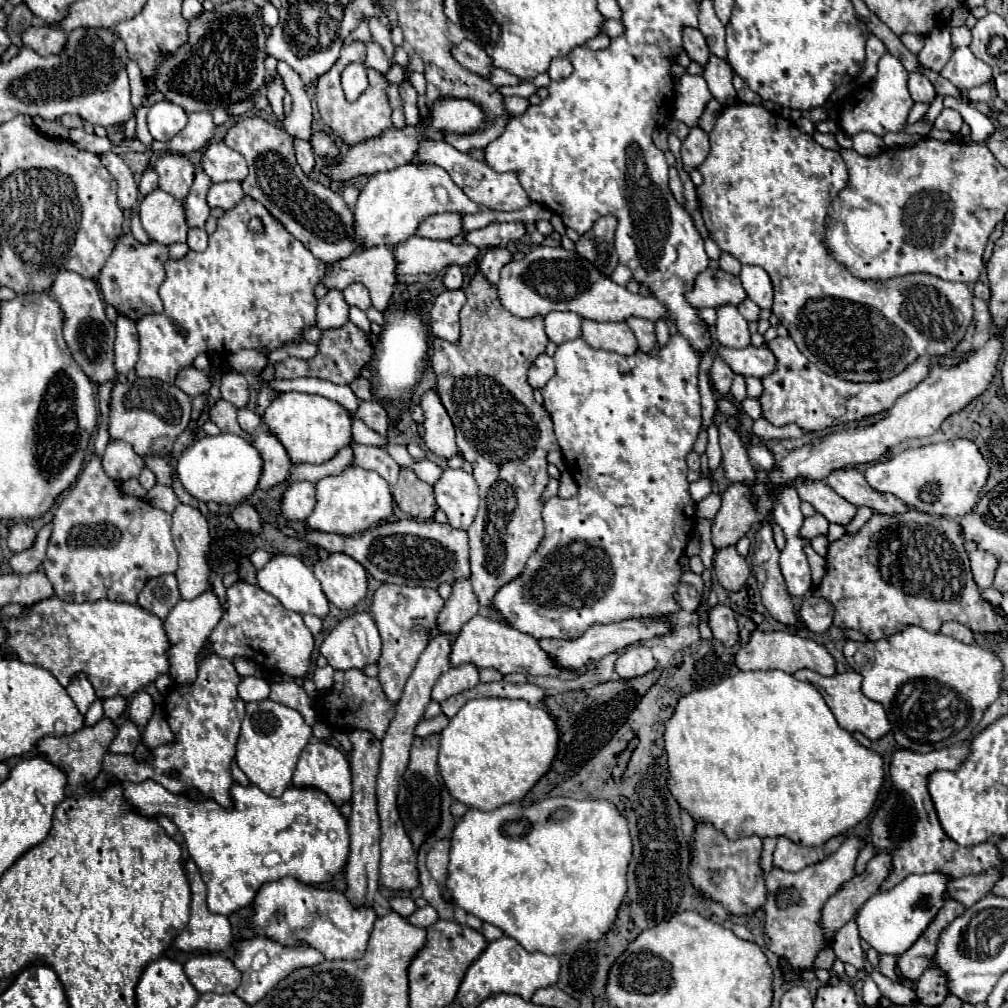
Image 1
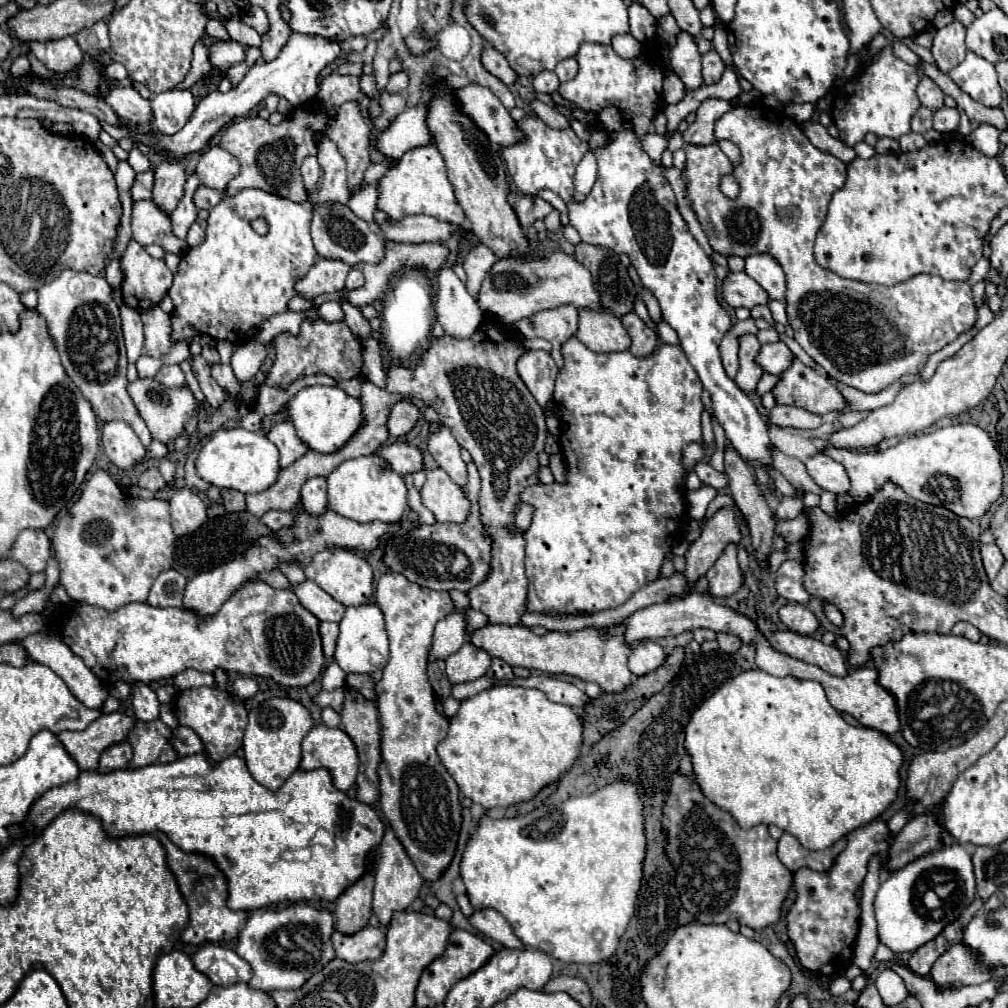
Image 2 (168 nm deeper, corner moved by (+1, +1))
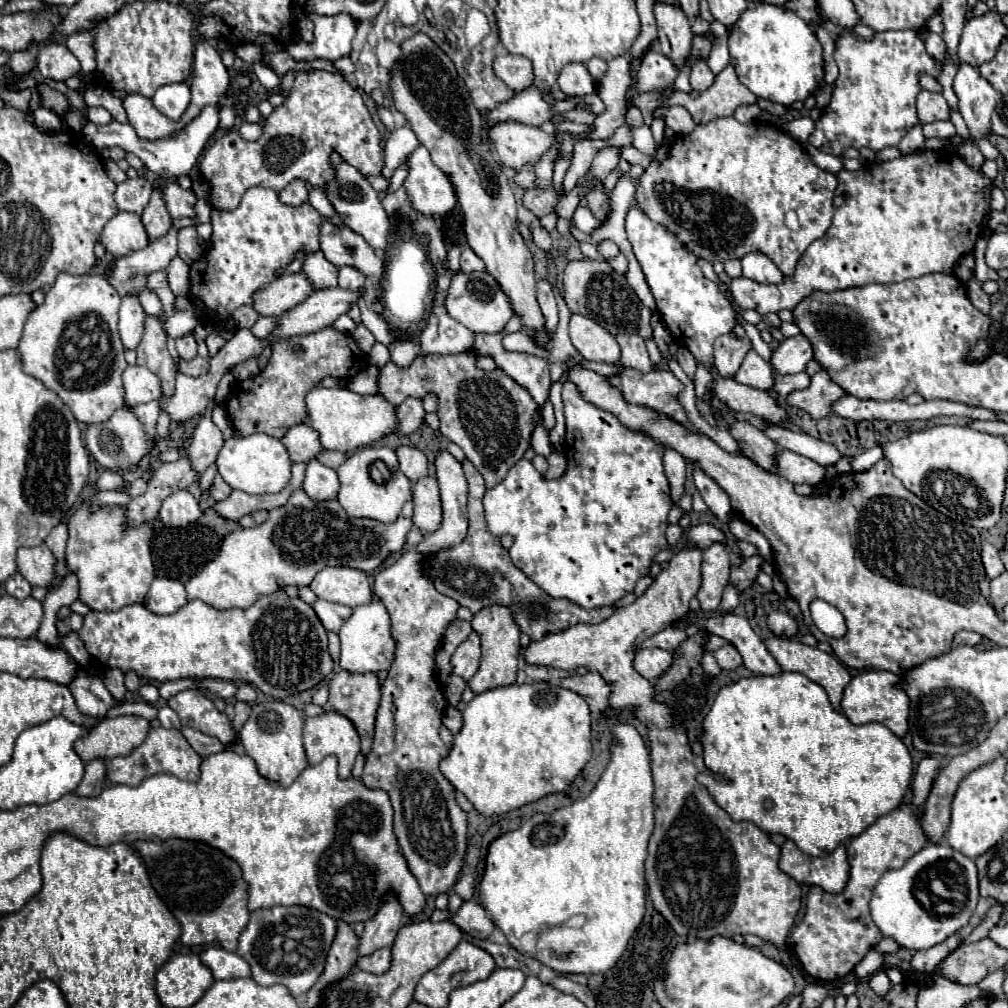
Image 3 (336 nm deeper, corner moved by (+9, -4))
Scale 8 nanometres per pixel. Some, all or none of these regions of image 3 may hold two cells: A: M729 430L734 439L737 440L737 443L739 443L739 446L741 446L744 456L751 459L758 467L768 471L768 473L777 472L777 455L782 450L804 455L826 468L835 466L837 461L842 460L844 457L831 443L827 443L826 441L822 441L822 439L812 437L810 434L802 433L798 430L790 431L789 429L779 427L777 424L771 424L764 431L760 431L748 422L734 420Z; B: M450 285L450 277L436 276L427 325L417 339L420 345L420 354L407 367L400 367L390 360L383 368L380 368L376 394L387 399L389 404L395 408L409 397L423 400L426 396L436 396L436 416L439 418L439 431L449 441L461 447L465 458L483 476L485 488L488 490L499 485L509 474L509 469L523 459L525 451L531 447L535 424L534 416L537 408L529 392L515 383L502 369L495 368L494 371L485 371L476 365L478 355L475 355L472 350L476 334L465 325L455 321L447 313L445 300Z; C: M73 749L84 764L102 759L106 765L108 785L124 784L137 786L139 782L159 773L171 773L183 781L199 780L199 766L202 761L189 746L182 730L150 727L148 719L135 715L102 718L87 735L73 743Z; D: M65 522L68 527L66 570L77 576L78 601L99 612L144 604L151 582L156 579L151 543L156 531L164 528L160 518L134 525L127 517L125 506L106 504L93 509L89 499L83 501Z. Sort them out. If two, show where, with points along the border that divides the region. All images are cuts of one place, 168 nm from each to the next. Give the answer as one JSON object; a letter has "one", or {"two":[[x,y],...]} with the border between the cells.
{"A":{"two":[[764,431],[773,441],[781,450]]},"B":{"two":[[471,350],[449,354],[420,354]]},"C":{"two":[[150,727],[142,741],[129,752],[103,759]]},"D":"one"}

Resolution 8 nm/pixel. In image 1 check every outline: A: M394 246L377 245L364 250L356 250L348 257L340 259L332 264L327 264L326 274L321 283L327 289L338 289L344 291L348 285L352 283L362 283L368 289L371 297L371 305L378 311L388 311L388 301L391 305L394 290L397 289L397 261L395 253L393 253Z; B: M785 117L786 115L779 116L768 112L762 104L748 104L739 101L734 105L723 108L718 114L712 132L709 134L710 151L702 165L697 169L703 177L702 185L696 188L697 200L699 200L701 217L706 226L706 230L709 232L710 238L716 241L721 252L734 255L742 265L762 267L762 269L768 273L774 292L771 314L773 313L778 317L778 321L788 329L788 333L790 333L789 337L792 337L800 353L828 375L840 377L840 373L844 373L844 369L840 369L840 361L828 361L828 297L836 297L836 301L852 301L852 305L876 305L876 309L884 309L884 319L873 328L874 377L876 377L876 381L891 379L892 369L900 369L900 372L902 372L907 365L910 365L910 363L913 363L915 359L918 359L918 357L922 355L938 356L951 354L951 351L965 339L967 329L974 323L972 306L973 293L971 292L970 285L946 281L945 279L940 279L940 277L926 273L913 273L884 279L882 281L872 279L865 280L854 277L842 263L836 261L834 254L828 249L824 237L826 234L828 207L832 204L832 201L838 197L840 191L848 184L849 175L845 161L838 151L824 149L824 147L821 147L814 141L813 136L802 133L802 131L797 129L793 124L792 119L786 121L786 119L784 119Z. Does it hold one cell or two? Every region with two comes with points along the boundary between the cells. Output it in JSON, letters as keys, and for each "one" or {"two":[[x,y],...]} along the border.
{"A":"one","B":"one"}

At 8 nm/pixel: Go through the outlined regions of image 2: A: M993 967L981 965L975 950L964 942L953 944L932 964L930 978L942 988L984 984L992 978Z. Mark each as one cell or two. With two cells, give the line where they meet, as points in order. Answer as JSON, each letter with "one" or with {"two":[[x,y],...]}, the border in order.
{"A":"one"}

